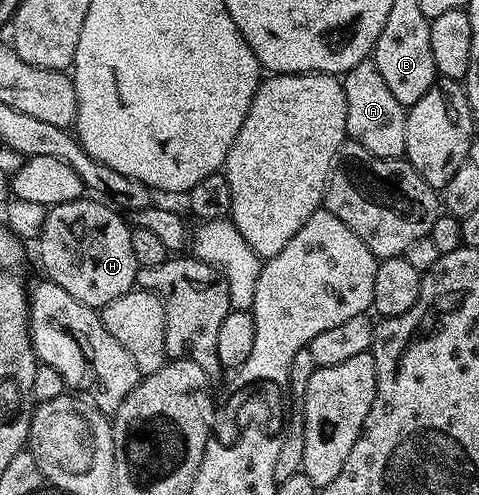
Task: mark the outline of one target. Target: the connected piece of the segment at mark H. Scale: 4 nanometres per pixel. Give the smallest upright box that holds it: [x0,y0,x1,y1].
[39,198,139,310]

